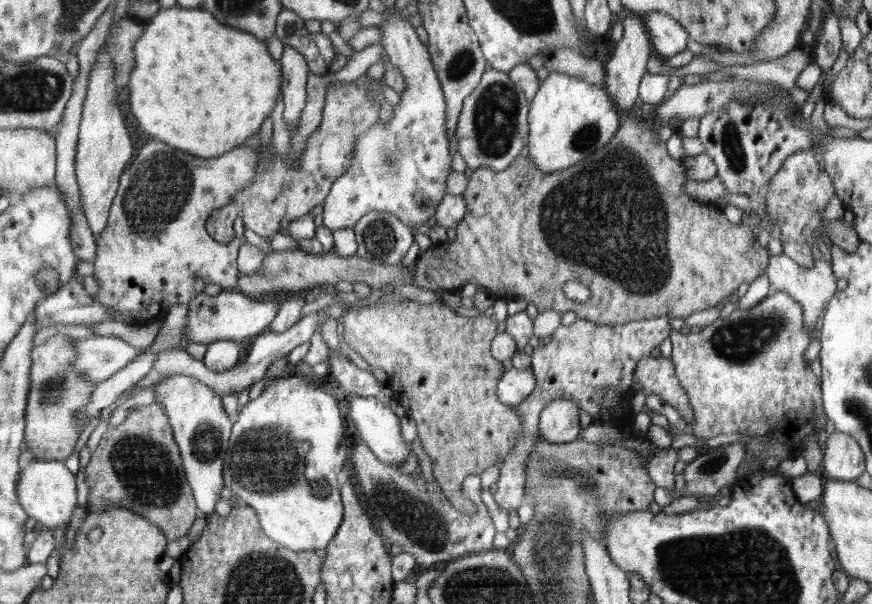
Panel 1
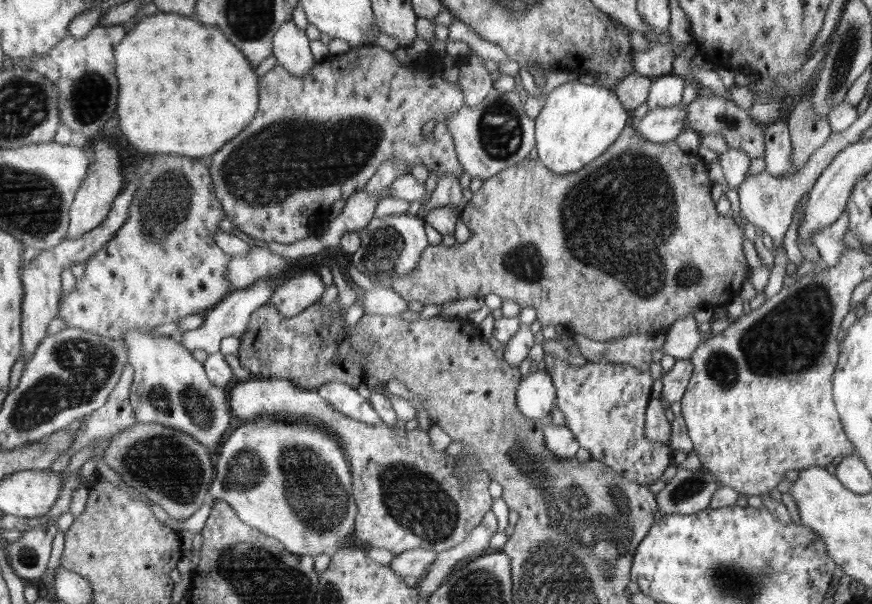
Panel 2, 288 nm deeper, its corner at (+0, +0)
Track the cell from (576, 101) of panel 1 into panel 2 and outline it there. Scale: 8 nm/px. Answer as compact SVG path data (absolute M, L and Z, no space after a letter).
M577 80L567 82L553 88L549 94L543 96L543 100L545 100L545 106L535 118L535 150L537 150L537 160L555 176L577 172L589 162L593 162L597 156L603 156L605 150L619 138L621 130L629 124L627 110L619 102L617 94L611 88L603 88L597 84L587 86L587 84L579 84Z

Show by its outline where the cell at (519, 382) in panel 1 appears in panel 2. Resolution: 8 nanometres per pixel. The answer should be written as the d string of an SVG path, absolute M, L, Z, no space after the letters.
M539 370L521 378L523 380L515 390L517 408L529 420L545 422L553 410L553 398L555 398L555 386L549 374L545 370Z

